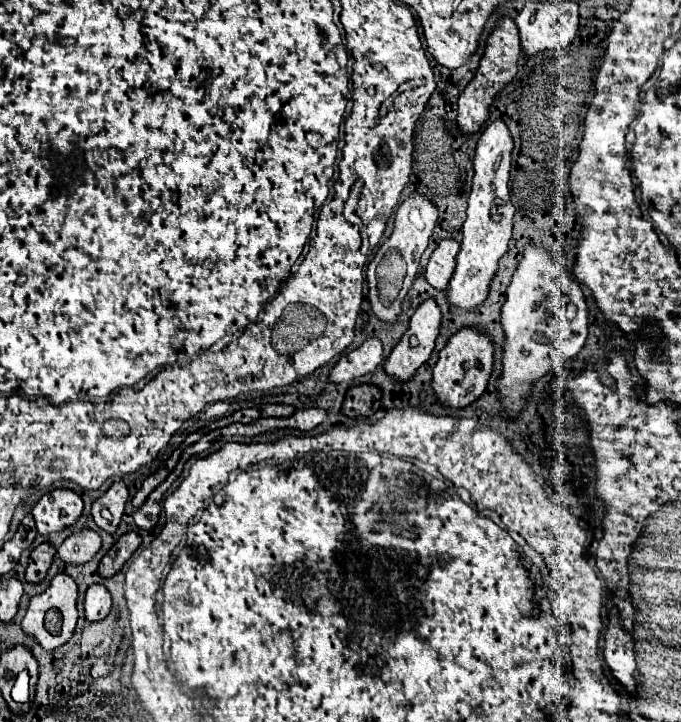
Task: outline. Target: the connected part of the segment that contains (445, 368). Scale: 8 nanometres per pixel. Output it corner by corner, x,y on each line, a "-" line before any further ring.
462,328
454,334
446,348
440,352
440,358
432,374
432,390
436,400
446,408
466,408
476,398
480,398
488,386
494,362
494,344
492,340
474,328

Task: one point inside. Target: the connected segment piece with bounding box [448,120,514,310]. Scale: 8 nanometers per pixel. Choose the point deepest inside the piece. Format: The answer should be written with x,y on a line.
487,230

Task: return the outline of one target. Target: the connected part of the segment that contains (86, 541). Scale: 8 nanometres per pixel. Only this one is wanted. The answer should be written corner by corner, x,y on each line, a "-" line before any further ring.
84,528
80,534
74,534
64,540
64,544
58,548
58,556
66,564
80,566
80,564
90,562
94,554
100,550
100,546
102,546
100,536
94,530

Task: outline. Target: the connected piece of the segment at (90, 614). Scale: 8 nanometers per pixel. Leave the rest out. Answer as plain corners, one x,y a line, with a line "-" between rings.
94,584
88,588
86,592
86,602
84,602
84,614
86,614
86,620
90,622
98,622
98,620
104,620
108,614
110,614
110,594
104,586
100,584

